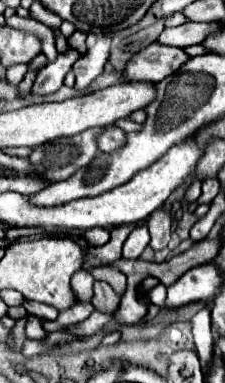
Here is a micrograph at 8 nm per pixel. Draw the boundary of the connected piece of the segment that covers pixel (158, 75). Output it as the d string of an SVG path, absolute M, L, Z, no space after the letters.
M151 44L137 52L127 64L125 70L121 70L123 78L127 82L151 82L157 84L165 76L179 70L183 62L187 62L189 56L181 48L173 46L161 46Z

